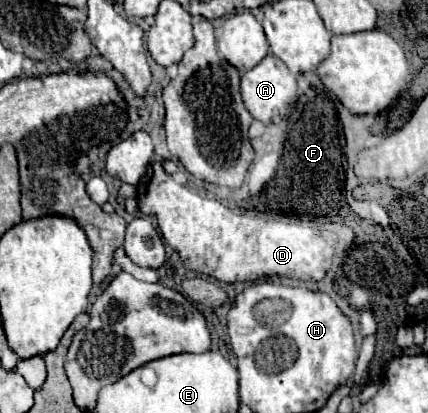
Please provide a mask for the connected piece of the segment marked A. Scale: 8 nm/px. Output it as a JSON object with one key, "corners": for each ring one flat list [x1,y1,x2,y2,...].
{"corners":[[266,55,254,69,246,71,242,75,242,83,240,83,240,93,242,93,242,99,244,99,248,113,254,119,262,121,264,125,272,125,272,123,282,121,288,107,296,101,296,89,298,89,296,77,274,55]]}

